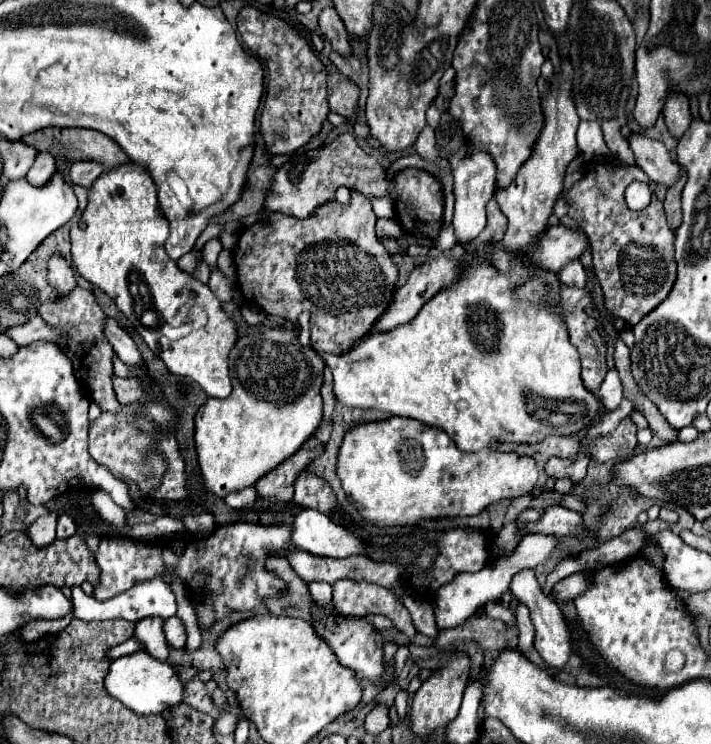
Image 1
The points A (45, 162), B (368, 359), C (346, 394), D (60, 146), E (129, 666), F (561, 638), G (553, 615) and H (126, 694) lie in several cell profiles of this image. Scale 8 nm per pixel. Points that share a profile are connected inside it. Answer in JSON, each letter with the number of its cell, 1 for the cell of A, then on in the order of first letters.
{"A":1,"B":2,"C":2,"D":3,"E":4,"F":5,"G":5,"H":4}

